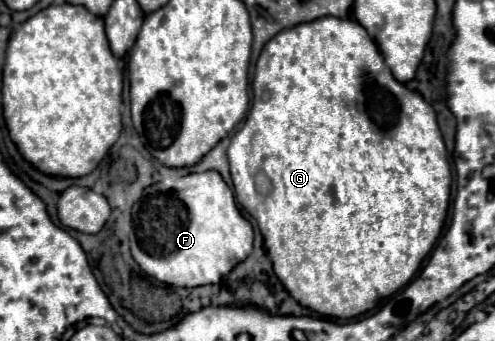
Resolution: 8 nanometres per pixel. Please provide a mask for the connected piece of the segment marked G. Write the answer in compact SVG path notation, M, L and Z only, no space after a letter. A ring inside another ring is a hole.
M320 17L318 21L300 23L296 27L282 29L276 37L272 37L256 61L252 93L254 93L252 109L240 131L236 131L234 137L231 137L228 147L228 162L231 178L234 181L236 201L245 212L250 213L258 221L260 233L264 235L268 257L274 263L274 273L278 275L278 279L284 283L288 293L300 305L326 317L338 317L338 319L358 317L366 313L368 309L372 309L380 299L386 299L394 295L398 289L406 287L418 274L422 261L430 255L440 237L446 211L448 211L448 201L450 201L452 173L450 173L450 165L446 159L446 147L444 147L444 139L436 123L434 109L424 101L420 93L402 89L402 83L392 77L390 69L384 65L384 59L378 47L368 37L366 29L358 25L356 19L338 19L338 17ZM370 83L378 83L386 89L394 89L394 97L402 101L398 121L388 129L382 129L374 121L370 121L370 115L366 113L366 87ZM414 141L420 141L422 145L418 147ZM406 205L408 209L412 209L412 215L408 217L402 215L402 209L406 209Z

